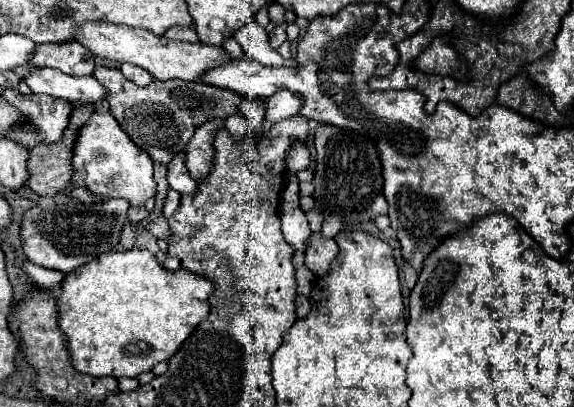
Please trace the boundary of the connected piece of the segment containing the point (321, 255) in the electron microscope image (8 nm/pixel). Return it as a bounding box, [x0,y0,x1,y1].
[305,233,337,277]

